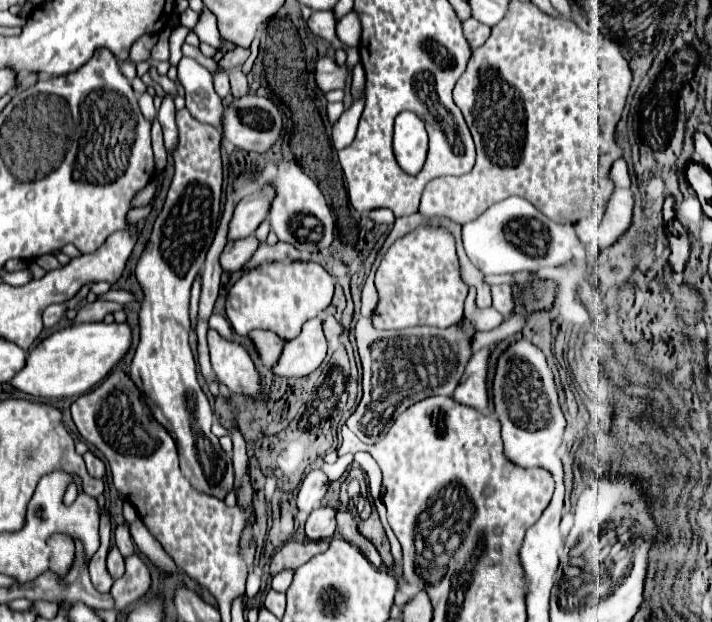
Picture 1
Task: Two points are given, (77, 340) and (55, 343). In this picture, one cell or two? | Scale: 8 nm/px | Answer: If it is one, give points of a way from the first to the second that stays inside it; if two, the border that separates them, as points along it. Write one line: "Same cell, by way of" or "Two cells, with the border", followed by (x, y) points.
Same cell, by way of (66, 337)

